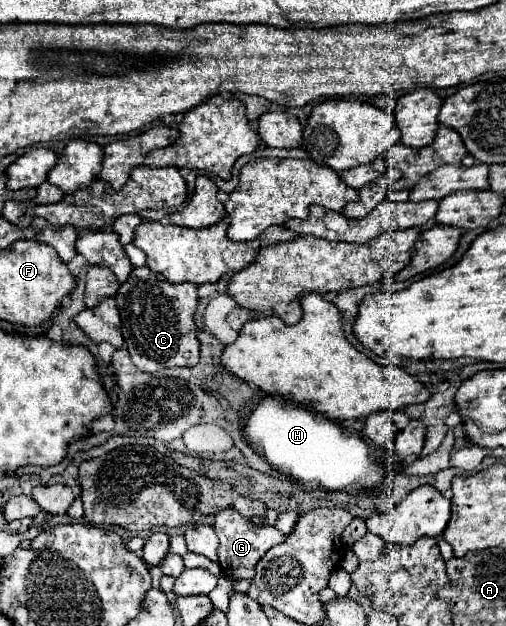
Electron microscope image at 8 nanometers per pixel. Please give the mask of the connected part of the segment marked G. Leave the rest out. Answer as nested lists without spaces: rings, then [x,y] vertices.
[[[221,510],[215,514],[213,524],[217,536],[219,536],[219,564],[225,576],[233,576],[237,580],[241,578],[253,578],[255,576],[255,564],[265,556],[265,552],[277,544],[281,544],[287,536],[279,532],[275,526],[257,526],[251,520],[245,520],[237,510]]]

